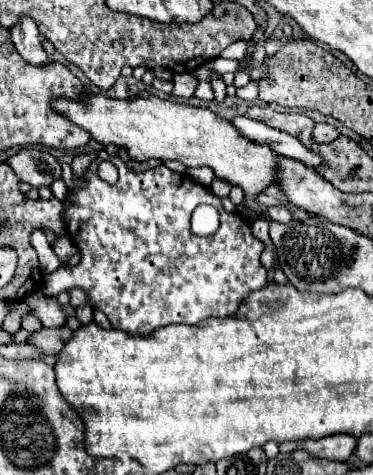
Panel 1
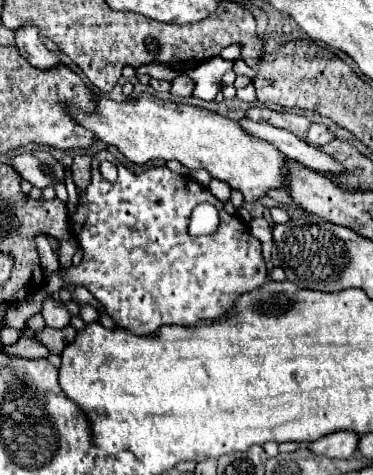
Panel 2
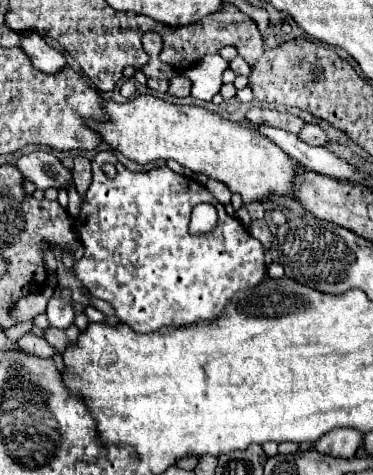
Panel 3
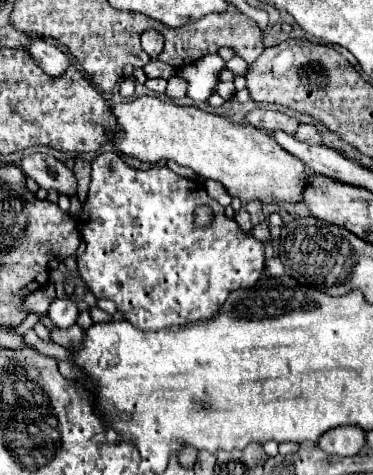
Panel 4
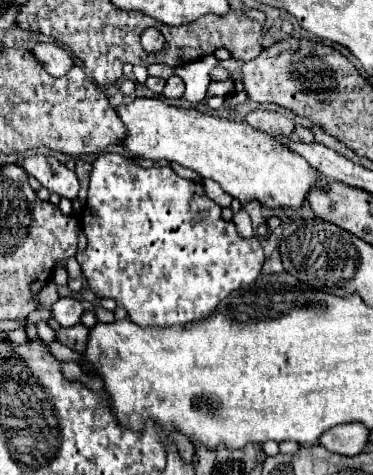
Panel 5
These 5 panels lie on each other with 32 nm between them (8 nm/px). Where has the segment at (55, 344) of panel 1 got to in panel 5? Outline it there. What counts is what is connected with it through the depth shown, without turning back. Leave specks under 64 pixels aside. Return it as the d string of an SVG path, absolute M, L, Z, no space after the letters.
M76 324L72 328L60 328L60 330L56 330L56 340L62 342L64 346L76 350L76 352L84 350L86 338L88 338L88 328L84 328L82 324Z

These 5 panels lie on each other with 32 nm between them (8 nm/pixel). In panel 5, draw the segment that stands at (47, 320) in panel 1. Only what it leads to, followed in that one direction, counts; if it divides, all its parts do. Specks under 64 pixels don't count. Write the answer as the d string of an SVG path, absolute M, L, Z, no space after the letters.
M60 298L58 302L52 304L52 318L62 326L62 328L68 328L68 326L74 326L80 322L80 316L82 316L82 304L74 298Z

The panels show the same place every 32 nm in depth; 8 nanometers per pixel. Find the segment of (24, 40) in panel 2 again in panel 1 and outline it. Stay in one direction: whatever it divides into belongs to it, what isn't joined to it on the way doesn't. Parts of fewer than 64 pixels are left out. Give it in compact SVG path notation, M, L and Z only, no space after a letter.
M22 16L18 20L18 24L12 26L10 34L12 34L12 42L14 42L18 54L24 60L28 60L30 64L52 62L52 58L46 56L46 52L42 50L42 42L40 42L40 36L38 36L38 26L30 16Z

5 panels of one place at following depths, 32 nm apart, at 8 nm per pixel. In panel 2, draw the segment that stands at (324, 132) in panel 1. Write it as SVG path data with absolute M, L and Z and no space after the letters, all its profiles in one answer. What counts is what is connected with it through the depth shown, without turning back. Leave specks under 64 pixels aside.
M312 124L310 132L308 132L308 142L312 146L322 146L322 144L328 144L330 140L334 140L334 132L328 126Z

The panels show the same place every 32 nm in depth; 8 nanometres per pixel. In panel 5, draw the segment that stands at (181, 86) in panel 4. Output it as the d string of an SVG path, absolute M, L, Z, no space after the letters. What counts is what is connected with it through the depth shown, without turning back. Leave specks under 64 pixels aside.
M176 74L170 76L170 78L166 80L164 96L166 96L166 98L182 98L182 94L184 94L184 82L182 82L182 78L178 78Z

